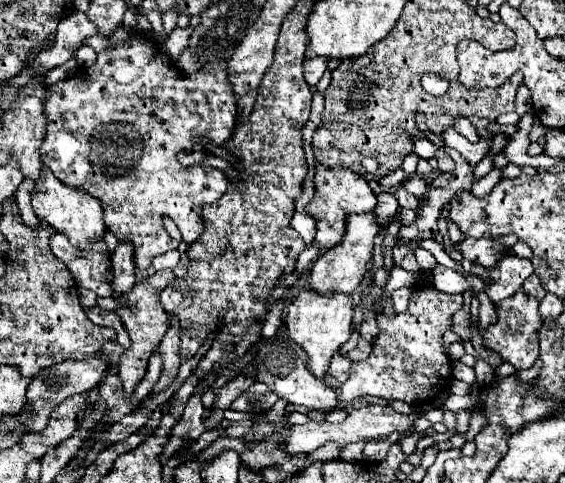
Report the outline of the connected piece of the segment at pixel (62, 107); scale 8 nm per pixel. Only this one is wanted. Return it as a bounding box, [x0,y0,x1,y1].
[40,33,238,269]

